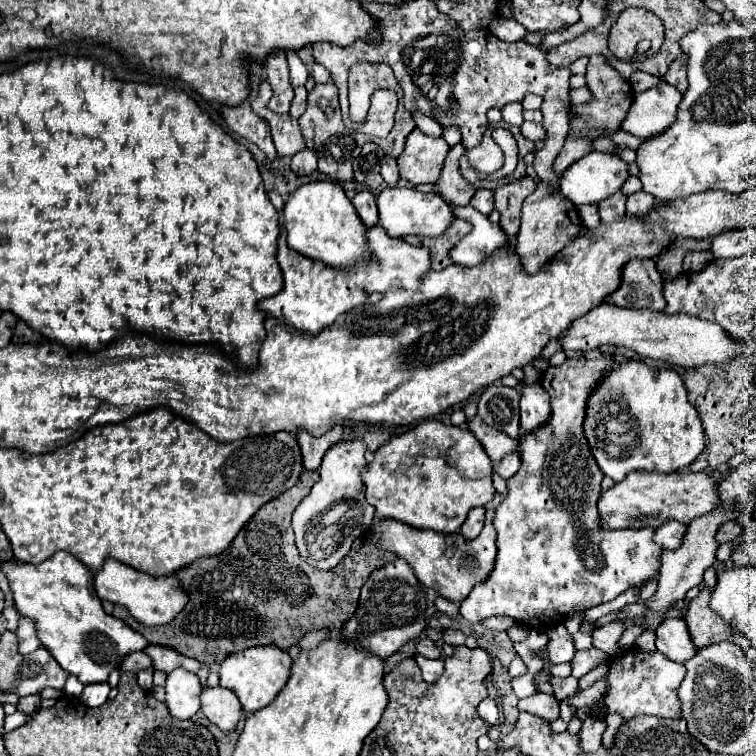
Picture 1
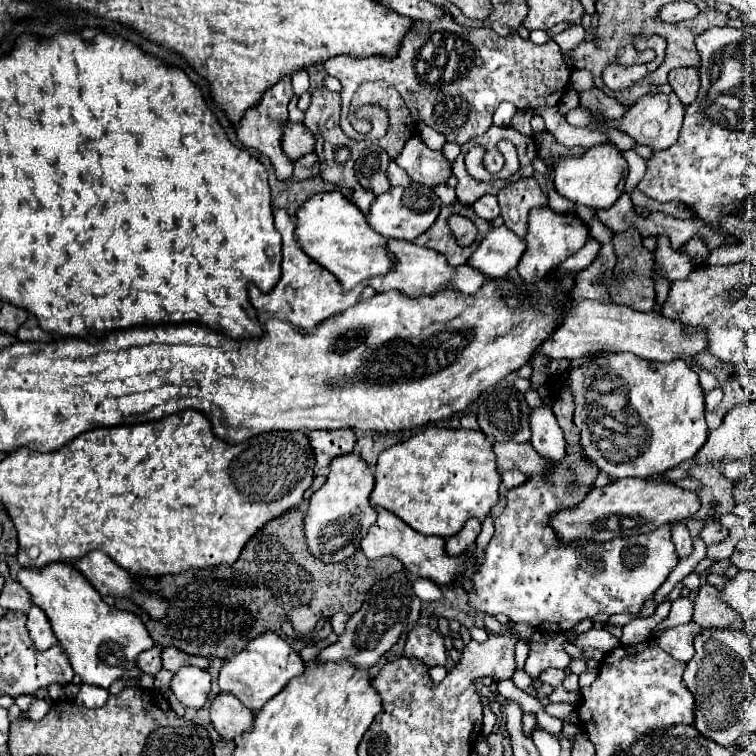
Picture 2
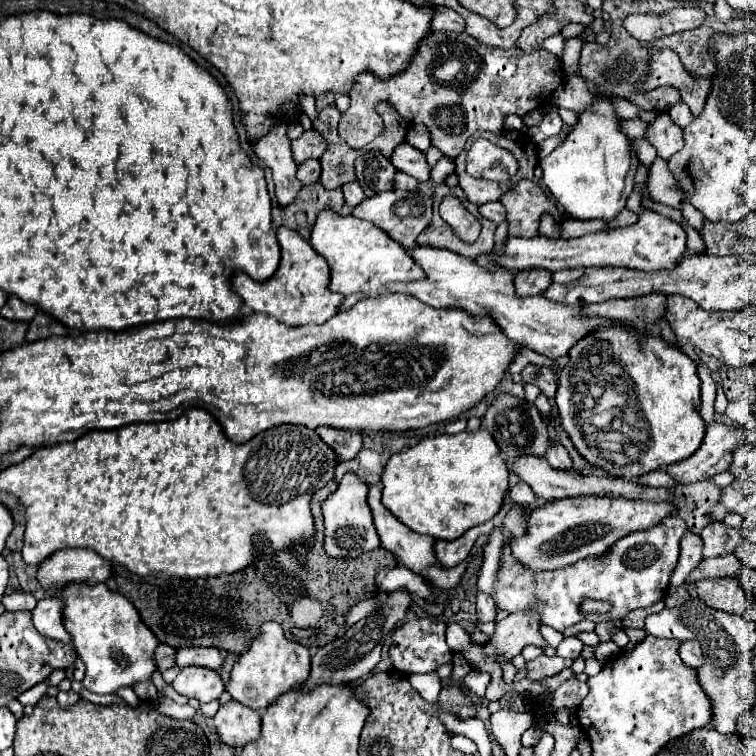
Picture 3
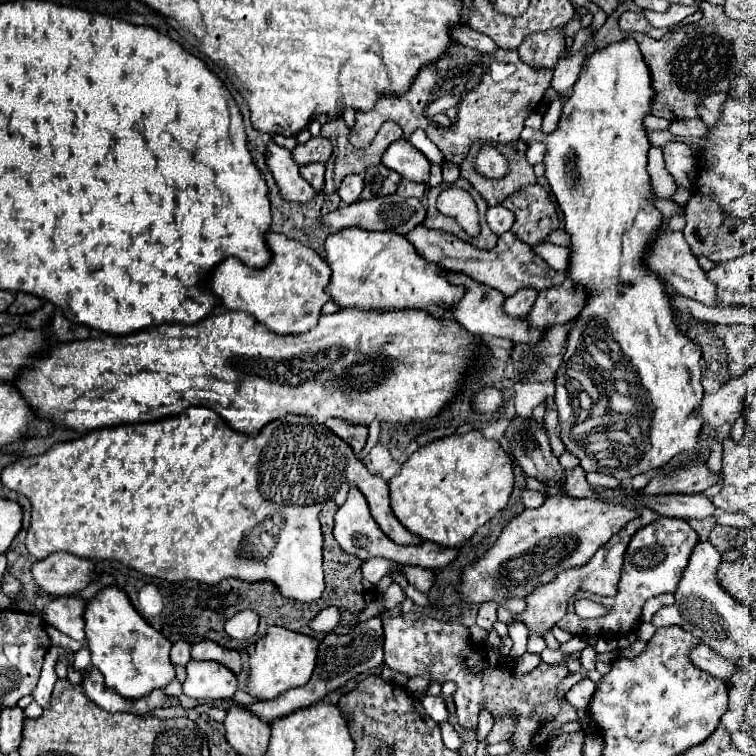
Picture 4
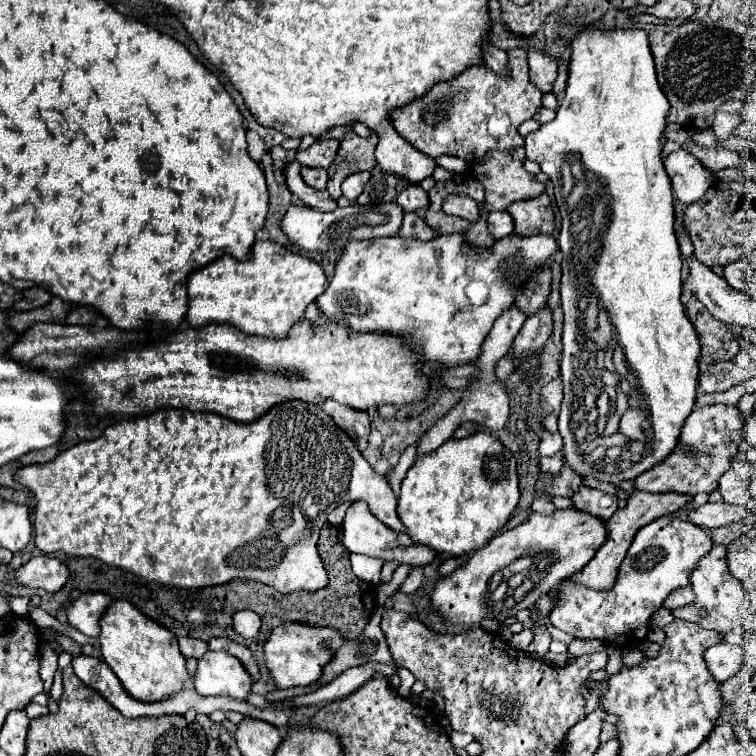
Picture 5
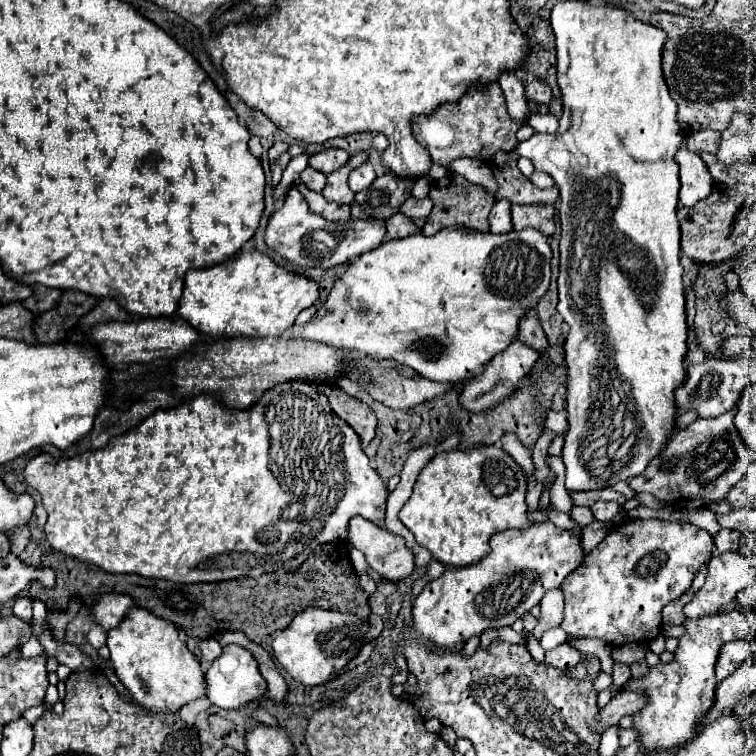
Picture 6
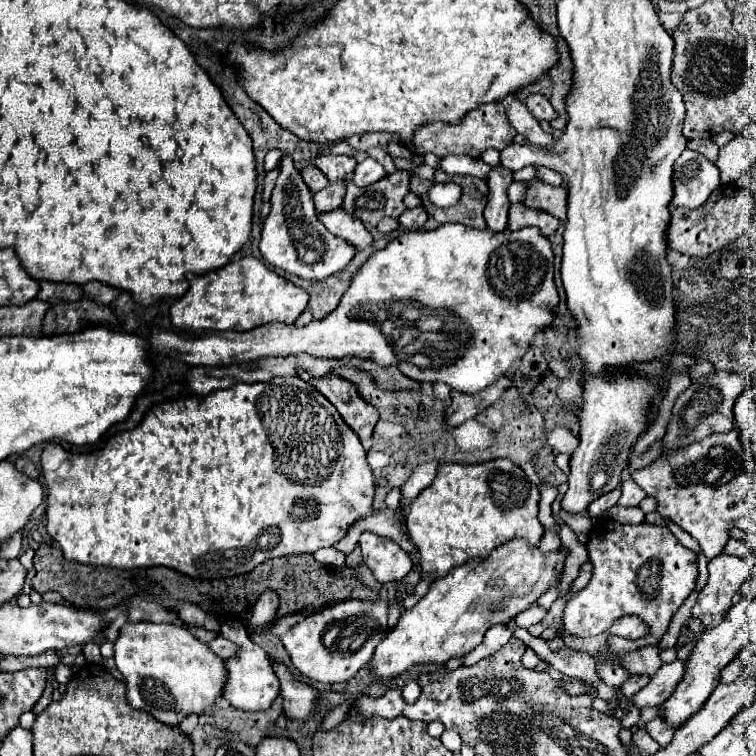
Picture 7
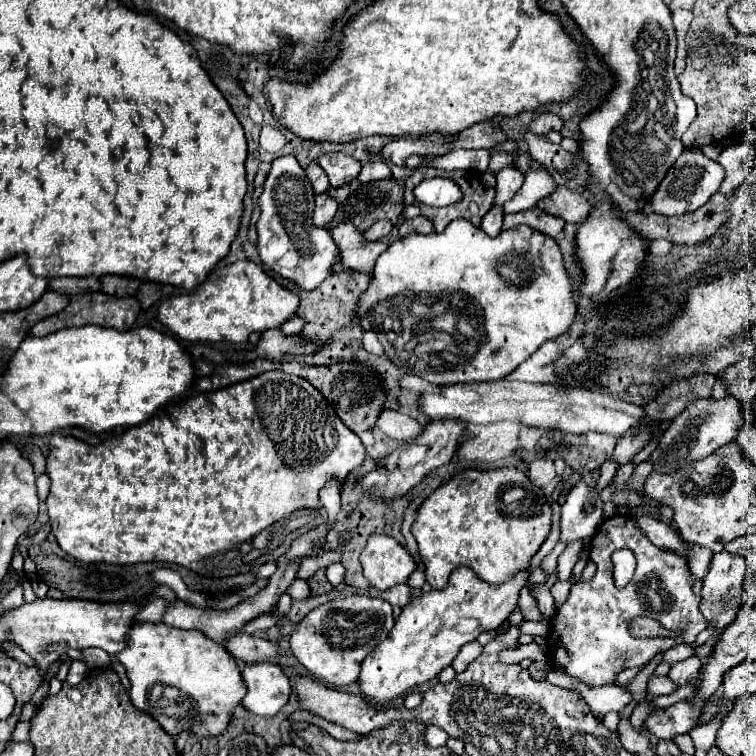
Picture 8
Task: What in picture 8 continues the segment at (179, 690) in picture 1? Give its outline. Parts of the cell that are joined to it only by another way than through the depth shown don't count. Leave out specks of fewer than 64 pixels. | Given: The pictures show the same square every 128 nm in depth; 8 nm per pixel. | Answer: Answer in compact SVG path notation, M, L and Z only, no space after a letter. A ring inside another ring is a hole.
M272 662L246 664L242 678L248 686L248 694L244 696L242 704L250 712L262 718L272 718L288 704L292 684L278 664Z

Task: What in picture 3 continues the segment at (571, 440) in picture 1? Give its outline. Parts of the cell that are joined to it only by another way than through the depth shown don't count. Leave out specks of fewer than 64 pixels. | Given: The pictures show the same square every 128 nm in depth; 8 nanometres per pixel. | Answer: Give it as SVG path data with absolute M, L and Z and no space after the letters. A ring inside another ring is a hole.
M512 506L512 510L508 512L506 520L504 520L504 528L508 530L508 538L514 536L522 536L524 534L524 526L526 526L526 512L520 506ZM668 516L648 530L624 536L598 558L586 558L562 570L538 572L536 576L530 570L522 568L510 554L510 548L504 546L502 568L498 570L498 582L494 584L496 592L492 594L492 598L498 608L512 614L524 610L524 592L542 592L542 624L548 624L560 632L580 620L592 620L596 624L606 620L622 620L628 612L636 608L648 608L664 598L670 586L670 576L678 564L680 540L684 538L684 532L688 532L684 520L678 516ZM582 598L606 600L612 604L612 610L608 614L580 614L578 604L582 602Z

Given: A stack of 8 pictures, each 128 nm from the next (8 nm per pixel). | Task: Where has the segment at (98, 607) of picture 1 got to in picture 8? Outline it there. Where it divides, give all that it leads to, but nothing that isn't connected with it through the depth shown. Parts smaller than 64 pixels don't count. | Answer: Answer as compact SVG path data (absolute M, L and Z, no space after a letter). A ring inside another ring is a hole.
M138 622L132 626L130 644L116 654L132 682L132 704L148 712L170 736L188 732L198 738L220 736L232 720L232 710L248 692L232 654L218 642L196 630L180 630L166 624Z

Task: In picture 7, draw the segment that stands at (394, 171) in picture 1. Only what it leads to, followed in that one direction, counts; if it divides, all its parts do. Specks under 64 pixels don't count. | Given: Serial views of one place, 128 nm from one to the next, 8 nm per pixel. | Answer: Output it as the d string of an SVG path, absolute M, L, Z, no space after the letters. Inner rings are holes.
M420 206L420 208L414 208L414 210L406 210L400 218L398 218L400 226L402 228L408 228L408 230L424 230L424 224L426 224L426 210Z

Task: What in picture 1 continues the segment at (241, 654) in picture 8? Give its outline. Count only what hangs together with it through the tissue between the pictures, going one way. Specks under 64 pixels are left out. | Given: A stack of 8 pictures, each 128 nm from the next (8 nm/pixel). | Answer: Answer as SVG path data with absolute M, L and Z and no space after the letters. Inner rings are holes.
M132 652L130 656L124 658L124 664L120 666L120 670L126 672L140 672L140 670L152 670L152 658L146 652Z

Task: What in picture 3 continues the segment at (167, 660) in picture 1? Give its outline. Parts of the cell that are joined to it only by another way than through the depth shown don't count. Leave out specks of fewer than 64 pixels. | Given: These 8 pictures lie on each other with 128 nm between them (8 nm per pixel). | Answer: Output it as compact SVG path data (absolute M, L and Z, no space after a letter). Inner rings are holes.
M180 648L176 654L176 666L206 666L220 670L224 666L224 654L216 648Z

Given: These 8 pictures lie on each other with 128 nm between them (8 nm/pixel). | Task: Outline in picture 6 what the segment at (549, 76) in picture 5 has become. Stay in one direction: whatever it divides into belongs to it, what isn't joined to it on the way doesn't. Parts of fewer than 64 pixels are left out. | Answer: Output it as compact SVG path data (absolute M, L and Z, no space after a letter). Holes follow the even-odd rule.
M532 80L526 84L526 98L536 102L536 104L550 104L552 100L552 92L550 92L550 86L542 84L540 80Z

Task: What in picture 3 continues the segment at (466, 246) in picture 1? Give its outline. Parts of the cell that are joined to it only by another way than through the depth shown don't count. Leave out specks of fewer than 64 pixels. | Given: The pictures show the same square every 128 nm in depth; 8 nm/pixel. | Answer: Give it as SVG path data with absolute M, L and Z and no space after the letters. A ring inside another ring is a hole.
M442 156L440 160L438 160L438 164L432 168L432 182L444 182L444 178L448 176L448 174L452 174L454 172L454 160L450 160L450 158L446 158L446 156ZM640 164L638 174L636 174L636 186L632 196L628 198L628 208L638 214L638 222L626 228L618 230L608 230L608 232L596 232L596 234L586 234L580 238L572 240L554 240L546 236L536 236L536 238L508 238L502 252L498 254L498 262L504 268L544 268L550 272L558 270L572 270L572 268L602 268L602 266L620 266L620 268L634 268L634 270L672 270L676 264L680 264L684 250L686 250L686 232L670 220L668 216L662 216L660 212L652 208L644 208L638 202L638 188L648 180L648 170Z

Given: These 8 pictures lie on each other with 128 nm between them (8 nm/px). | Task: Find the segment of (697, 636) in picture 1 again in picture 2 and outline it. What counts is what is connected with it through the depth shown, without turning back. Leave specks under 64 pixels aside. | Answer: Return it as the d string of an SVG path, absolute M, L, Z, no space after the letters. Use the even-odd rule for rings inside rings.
M708 582L698 590L692 620L702 628L744 628L744 620L720 600L720 590Z

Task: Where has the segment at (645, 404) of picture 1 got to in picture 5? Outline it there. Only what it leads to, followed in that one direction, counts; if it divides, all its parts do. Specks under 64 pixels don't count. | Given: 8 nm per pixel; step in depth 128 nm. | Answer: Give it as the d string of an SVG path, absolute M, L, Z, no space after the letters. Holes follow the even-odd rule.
M560 18L558 20L558 32L560 32L560 38L562 42L566 44L568 52L570 52L570 60L568 60L568 80L566 80L566 96L564 100L560 102L560 108L556 112L556 118L548 124L542 124L536 132L528 134L526 136L526 158L528 160L534 160L540 164L540 170L544 174L550 176L552 184L554 184L554 196L556 196L556 204L558 204L558 210L560 210L560 216L562 216L562 228L560 228L560 238L558 238L558 246L560 246L560 252L562 252L562 282L560 282L560 296L562 296L562 310L564 310L564 334L562 334L562 358L560 358L560 372L562 372L562 380L564 380L564 400L562 400L562 412L560 412L560 418L558 418L558 428L560 428L560 434L564 438L564 448L562 448L562 454L564 454L564 462L568 464L568 468L572 468L578 476L582 478L596 478L596 480L602 480L602 482L612 482L612 484L618 484L622 480L634 480L638 478L642 472L646 472L648 468L652 468L654 464L658 464L660 460L664 460L672 450L674 446L678 444L678 438L680 438L680 430L682 430L682 424L684 420L688 418L688 414L692 412L694 408L694 398L696 398L696 386L698 386L698 356L700 356L700 342L698 342L698 336L696 336L696 330L694 326L690 324L690 320L686 318L686 308L680 300L680 294L682 294L682 260L680 260L680 246L678 246L678 238L676 238L676 230L674 230L674 208L672 208L672 202L674 202L674 194L672 194L672 180L664 168L664 158L662 158L662 146L666 142L664 134L666 134L666 116L670 112L670 104L664 96L664 92L660 90L660 84L656 80L656 68L654 68L654 60L652 60L652 50L650 50L650 44L648 44L648 34L644 30L606 30L606 28L596 28L596 26L578 26L566 18ZM612 382L610 386L616 388L618 394L646 394L646 418L640 418L640 434L626 434L626 438L620 438L616 434L620 434L620 430L610 432L606 428L600 428L598 432L598 420L590 420L590 414L596 410L596 398L602 394L604 386ZM580 412L580 414L578 414ZM646 422L646 424L642 424ZM614 438L620 438L622 440L622 446L614 444Z

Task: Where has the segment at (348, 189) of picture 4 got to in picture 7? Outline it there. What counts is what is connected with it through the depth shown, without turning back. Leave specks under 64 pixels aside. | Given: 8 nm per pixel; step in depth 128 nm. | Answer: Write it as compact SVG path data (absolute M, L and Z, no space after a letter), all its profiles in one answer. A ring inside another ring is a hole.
M366 158L364 162L360 162L360 164L356 166L356 170L354 170L354 174L352 174L352 182L354 182L356 186L364 188L364 186L374 184L376 180L380 180L380 178L384 178L384 176L386 176L386 172L384 172L382 164L380 164L378 160L374 160L374 158Z

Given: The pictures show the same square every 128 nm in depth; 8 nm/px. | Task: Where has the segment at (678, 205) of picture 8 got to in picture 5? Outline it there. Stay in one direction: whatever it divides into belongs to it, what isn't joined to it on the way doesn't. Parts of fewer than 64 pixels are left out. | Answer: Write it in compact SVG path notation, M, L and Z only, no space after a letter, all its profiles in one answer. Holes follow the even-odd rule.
M676 150L664 158L664 166L668 168L668 174L672 178L672 190L674 196L684 202L692 204L704 196L704 192L714 184L714 174L702 166L702 162L686 152Z

